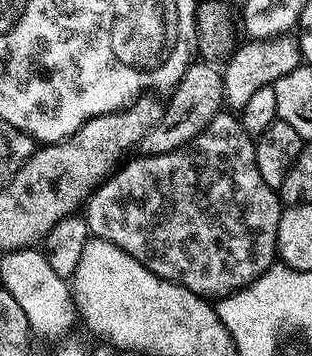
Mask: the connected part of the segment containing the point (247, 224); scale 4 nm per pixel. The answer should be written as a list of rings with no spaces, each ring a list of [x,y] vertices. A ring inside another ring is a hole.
[[[220,111],[213,122],[185,146],[169,154],[136,157],[112,171],[87,196],[87,230],[94,239],[111,242],[154,276],[172,280],[204,298],[230,296],[261,278],[261,274],[276,263],[275,243],[284,205],[278,191],[265,186],[265,178],[261,178],[261,170],[257,170],[254,139],[243,129],[238,115]]]

